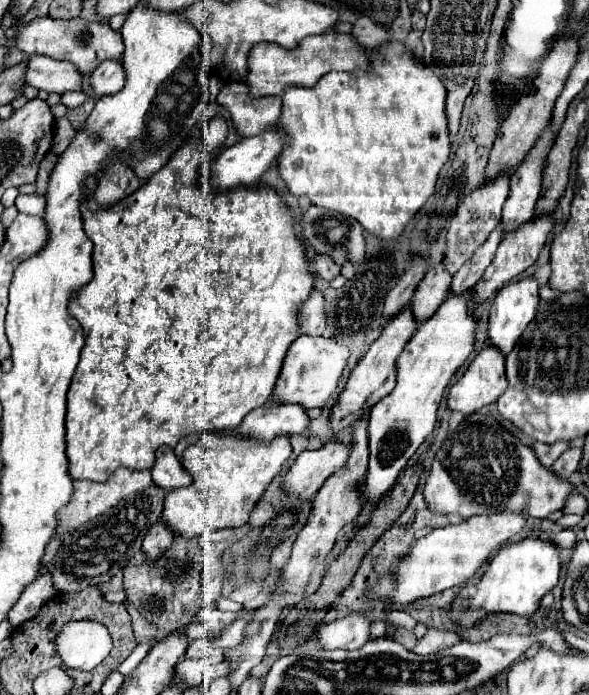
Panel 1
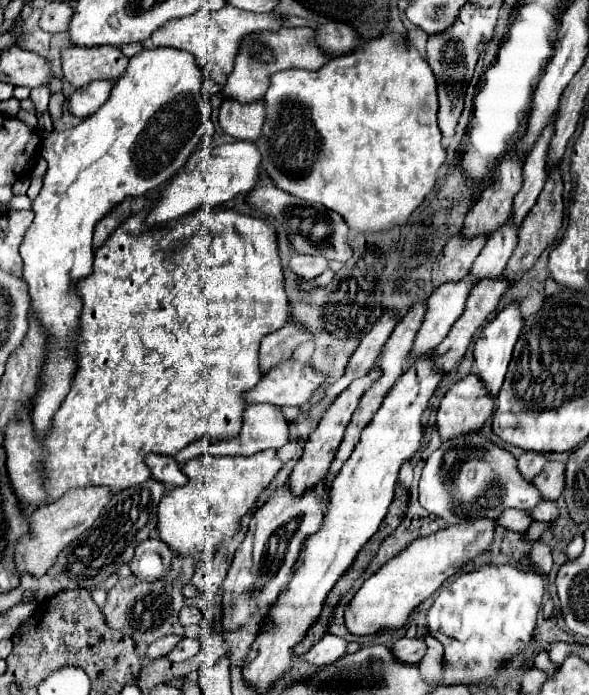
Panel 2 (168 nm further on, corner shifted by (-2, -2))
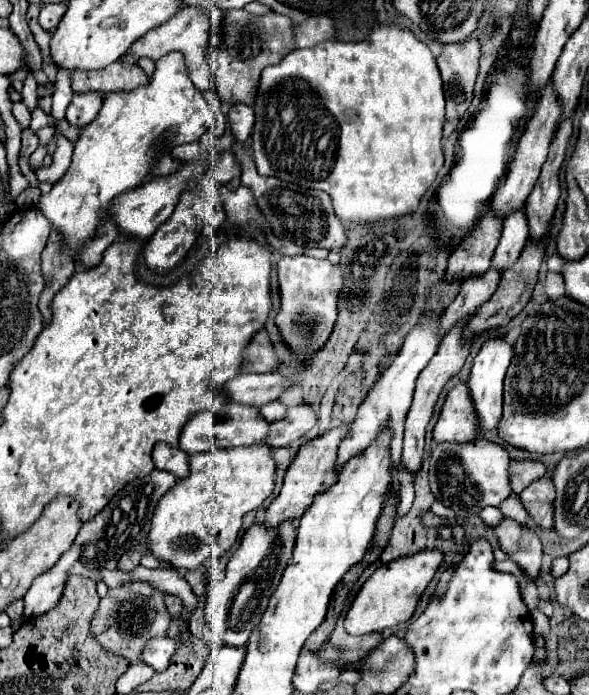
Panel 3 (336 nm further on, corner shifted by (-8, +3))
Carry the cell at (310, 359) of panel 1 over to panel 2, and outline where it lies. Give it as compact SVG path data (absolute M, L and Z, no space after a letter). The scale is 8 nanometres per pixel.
M293 359L271 369L255 389L243 393L247 403L269 403L269 405L293 405L301 407L309 401L313 391L325 383L325 377L311 365L293 363Z

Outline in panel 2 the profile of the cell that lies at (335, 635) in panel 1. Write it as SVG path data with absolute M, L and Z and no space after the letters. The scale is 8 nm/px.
M327 633L319 643L313 645L313 649L309 653L303 655L303 659L315 667L323 667L323 665L331 665L335 663L339 657L345 655L345 647L347 647L347 641L337 637L337 635L331 635Z

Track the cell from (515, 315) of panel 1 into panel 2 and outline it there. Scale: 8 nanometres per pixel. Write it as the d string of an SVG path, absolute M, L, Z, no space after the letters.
M509 303L493 321L489 321L483 327L483 331L481 331L481 335L479 335L477 343L475 343L475 349L473 349L475 363L473 363L473 371L471 373L477 375L483 381L483 385L485 385L485 389L487 389L487 393L491 397L497 397L497 393L499 393L499 389L503 385L503 379L505 379L505 373L507 373L507 365L511 361L511 353L513 353L513 347L515 347L517 337L521 333L521 327L523 327L523 319L521 319L521 313L519 313L519 305L517 303Z

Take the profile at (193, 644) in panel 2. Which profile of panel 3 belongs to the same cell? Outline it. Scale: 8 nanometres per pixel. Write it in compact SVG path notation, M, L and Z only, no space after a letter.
M171 638L151 640L149 648L145 648L145 656L141 656L141 658L149 666L153 666L157 672L163 672L169 666L169 660L175 650L177 650L177 642Z

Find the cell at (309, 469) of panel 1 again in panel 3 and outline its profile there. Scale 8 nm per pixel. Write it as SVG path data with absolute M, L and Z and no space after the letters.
M285 520L283 524L269 528L265 524L251 526L237 548L237 552L231 556L225 578L219 582L217 590L211 590L207 598L207 622L211 630L219 632L219 638L233 648L241 648L247 644L249 632L259 624L261 614L267 608L269 596L275 592L283 570L289 566L291 552L295 546L295 526L293 520Z

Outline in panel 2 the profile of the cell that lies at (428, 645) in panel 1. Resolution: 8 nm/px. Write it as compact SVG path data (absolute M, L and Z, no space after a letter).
M399 639L395 641L395 645L391 647L391 653L397 661L403 661L403 663L409 663L409 665L415 665L421 661L423 653L425 653L425 641L423 639Z

